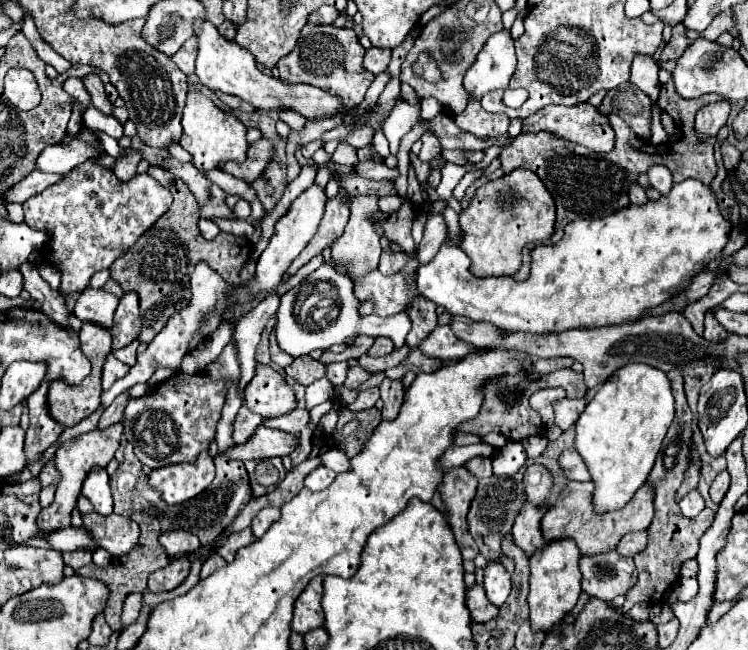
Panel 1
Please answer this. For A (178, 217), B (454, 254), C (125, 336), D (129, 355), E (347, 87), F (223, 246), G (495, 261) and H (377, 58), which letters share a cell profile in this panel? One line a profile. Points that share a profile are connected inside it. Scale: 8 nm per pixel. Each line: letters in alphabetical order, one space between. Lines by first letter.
A F
B
C
D
E
G
H

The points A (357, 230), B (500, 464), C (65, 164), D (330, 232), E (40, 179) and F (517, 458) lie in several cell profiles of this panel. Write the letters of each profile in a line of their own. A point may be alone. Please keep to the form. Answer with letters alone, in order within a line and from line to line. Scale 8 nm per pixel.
A
B F
C
D
E

